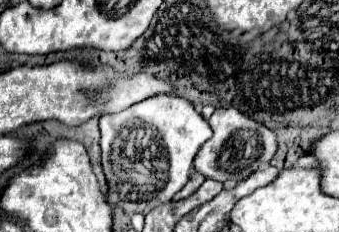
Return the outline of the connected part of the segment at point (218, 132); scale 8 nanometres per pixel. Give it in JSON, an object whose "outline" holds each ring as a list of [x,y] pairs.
{"outline":[[[229,107],[229,109],[215,109],[215,113],[209,119],[209,125],[213,129],[213,137],[199,149],[193,161],[193,169],[201,173],[207,179],[215,181],[241,181],[249,177],[249,173],[261,169],[263,165],[269,165],[271,157],[277,151],[277,139],[271,129],[265,125],[257,125],[253,119],[245,117],[241,111]]]}

